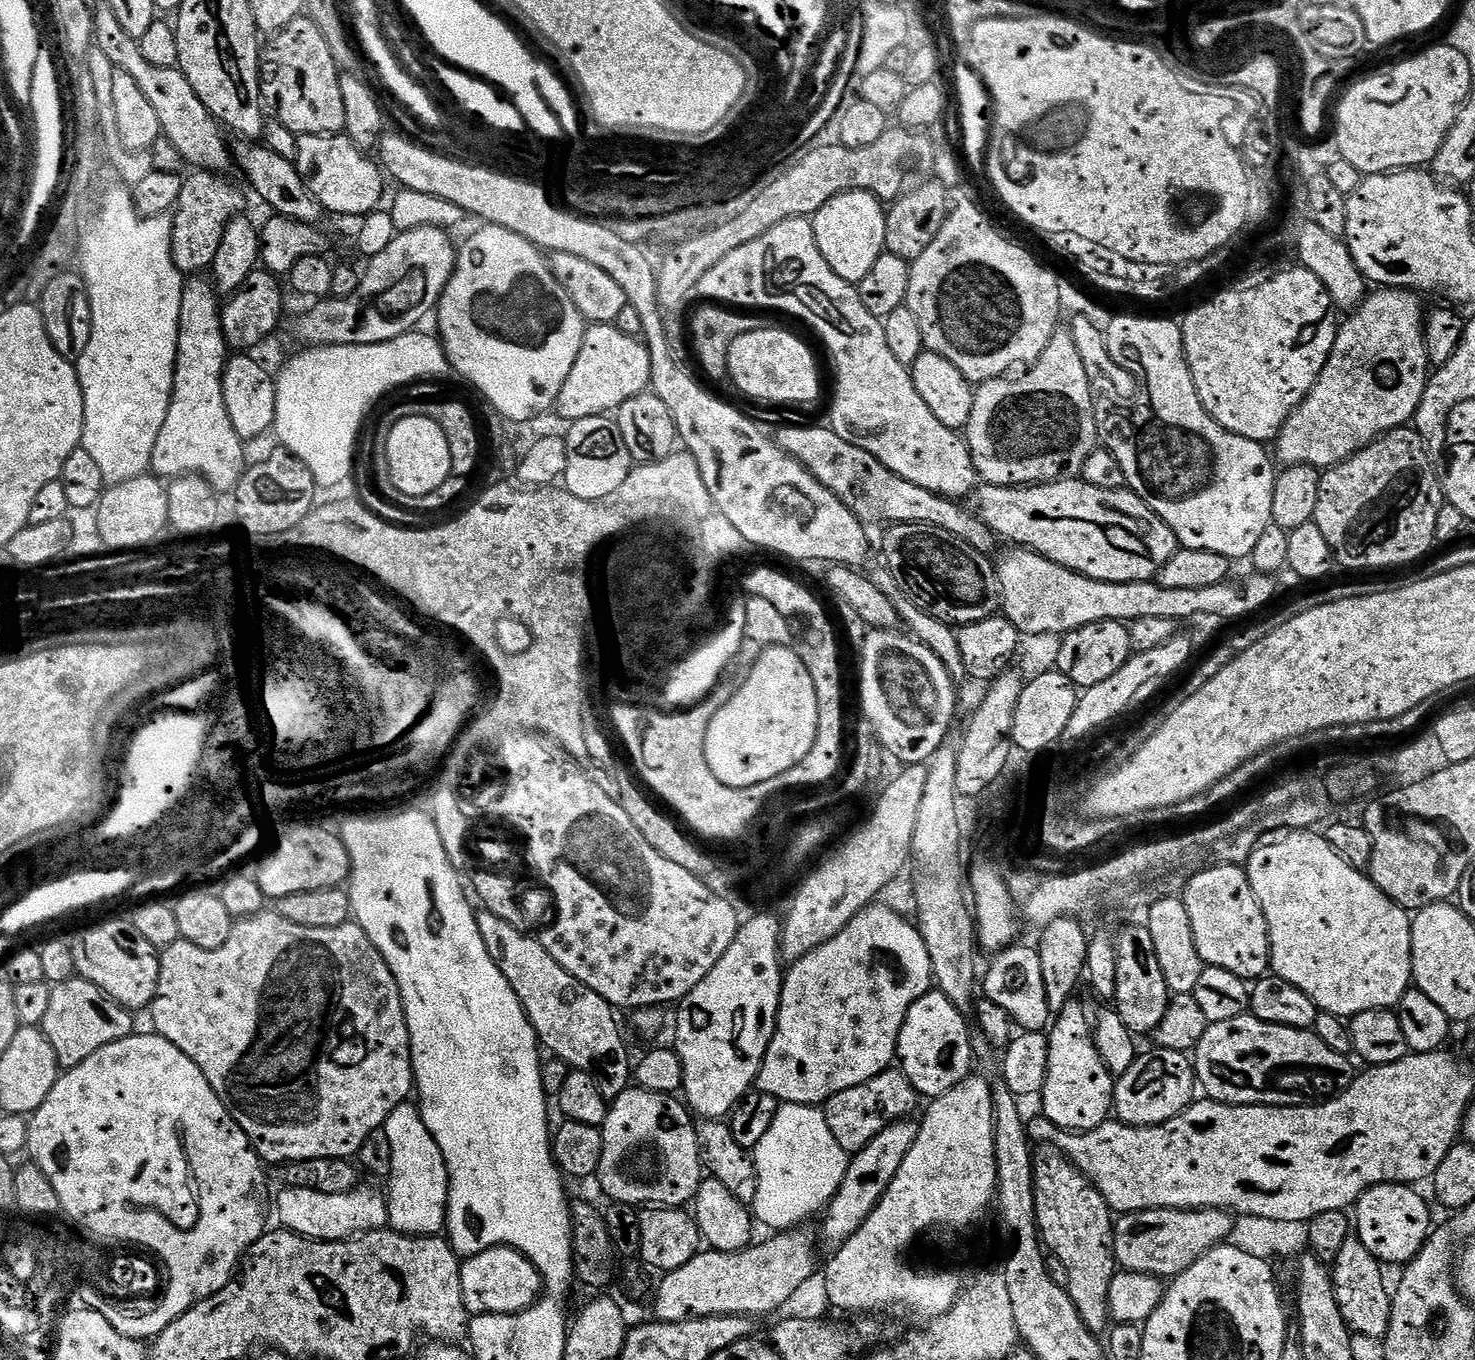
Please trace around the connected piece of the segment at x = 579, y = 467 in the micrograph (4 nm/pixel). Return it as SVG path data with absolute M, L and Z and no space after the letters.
M604 414L584 416L581 420L573 420L567 425L567 428L568 471L566 483L578 498L602 500L604 494L622 486L622 482L632 471L634 467L633 449L629 447L621 434L619 423Z

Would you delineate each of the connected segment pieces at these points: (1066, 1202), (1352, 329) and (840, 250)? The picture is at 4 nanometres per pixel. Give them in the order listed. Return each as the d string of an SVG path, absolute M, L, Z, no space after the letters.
M1079 1176L1074 1182L1034 1182L1034 1198L1036 1225L1044 1246L1051 1252L1055 1261L1064 1269L1068 1277L1066 1287L1071 1294L1071 1300L1074 1302L1083 1324L1088 1331L1095 1336L1102 1336L1108 1324L1110 1325L1109 1307L1107 1303L1111 1280L1108 1276L1115 1277L1118 1271L1115 1256L1115 1221L1114 1213L1107 1202L1101 1196L1101 1192L1093 1186L1093 1180L1087 1176Z
M1387 288L1384 296L1372 292L1365 295L1359 307L1351 313L1353 316L1337 327L1320 377L1303 397L1304 408L1292 416L1288 432L1284 432L1284 456L1288 456L1288 460L1312 460L1312 470L1327 470L1350 459L1369 444L1375 444L1385 434L1391 433L1388 432L1391 428L1413 419L1415 408L1430 379L1424 341L1426 308L1420 305L1416 296L1419 295L1407 288Z
M863 188L838 192L811 217L811 222L816 245L818 250L822 250L822 258L826 258L826 262L830 262L830 266L834 270L834 274L838 274L838 278L857 286L862 282L862 278L866 278L866 274L870 274L870 266L874 266L874 262L878 262L878 258L886 251L887 244L884 243L890 240L885 205L874 193L865 191Z

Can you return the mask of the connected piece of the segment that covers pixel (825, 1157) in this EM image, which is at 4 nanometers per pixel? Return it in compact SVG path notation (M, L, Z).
M785 1104L775 1113L775 1123L784 1127L784 1132L776 1136L776 1148L780 1151L780 1157L773 1162L770 1157L759 1157L755 1161L757 1172L757 1193L750 1205L751 1213L757 1221L760 1220L772 1232L785 1233L788 1229L795 1229L803 1225L807 1216L812 1216L827 1200L835 1201L837 1193L844 1182L847 1174L850 1156L844 1152L838 1140L831 1133L830 1126L824 1120L823 1111L819 1107L806 1104Z

